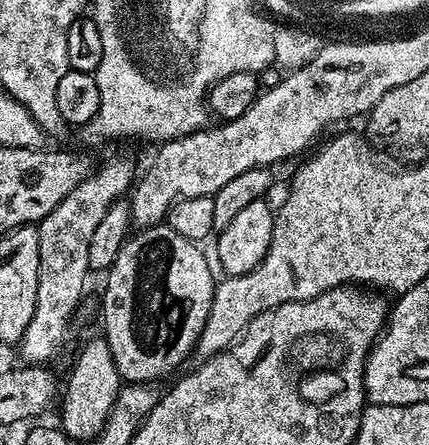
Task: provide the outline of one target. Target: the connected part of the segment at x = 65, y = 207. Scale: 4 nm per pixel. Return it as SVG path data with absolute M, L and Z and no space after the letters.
M114 156L102 165L95 167L88 178L80 182L37 225L38 229L38 285L36 286L36 314L28 322L16 351L30 366L42 366L58 352L62 339L66 336L66 327L74 316L74 310L82 298L82 287L88 277L88 242L100 226L100 218L108 214L108 206L113 200L123 199L131 191L135 179L134 168L122 156Z

